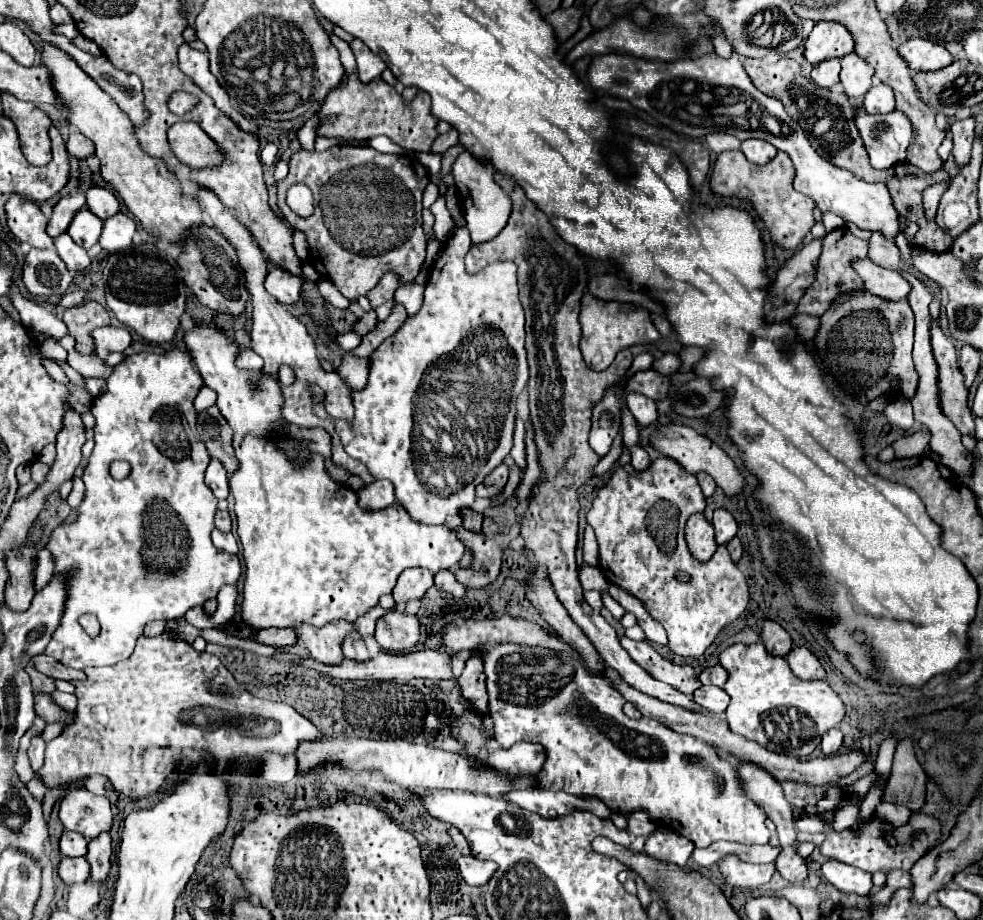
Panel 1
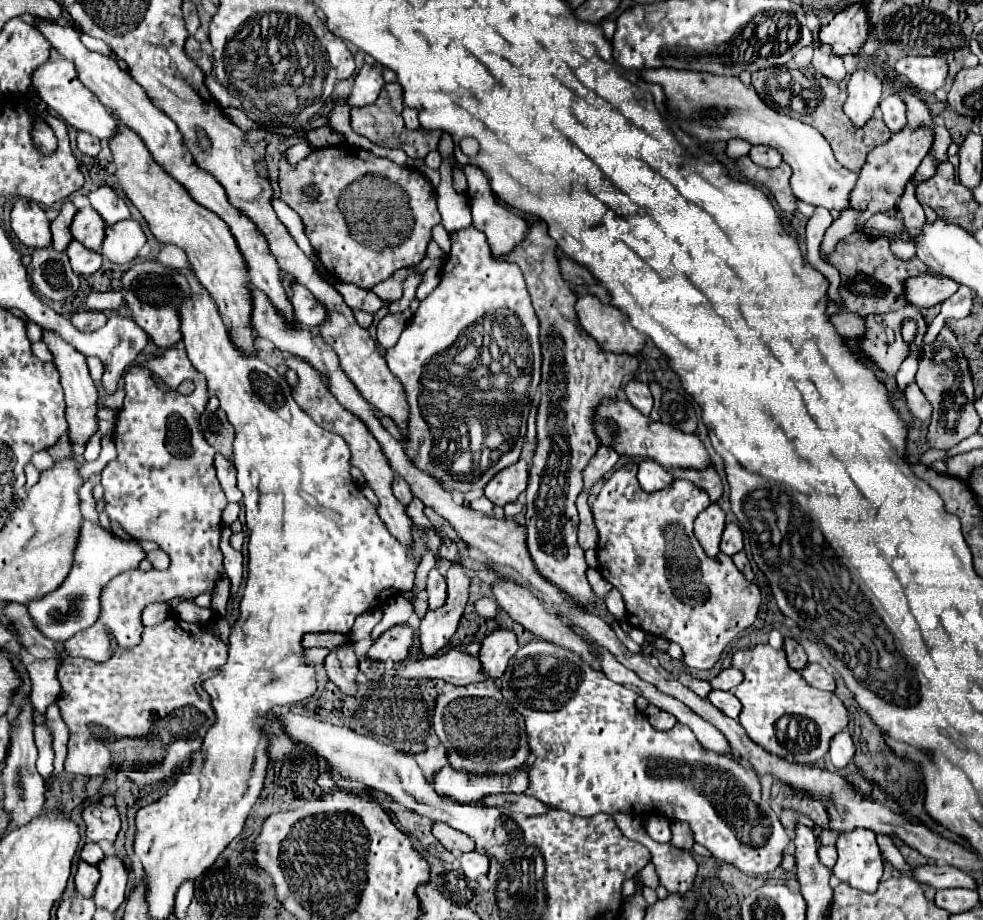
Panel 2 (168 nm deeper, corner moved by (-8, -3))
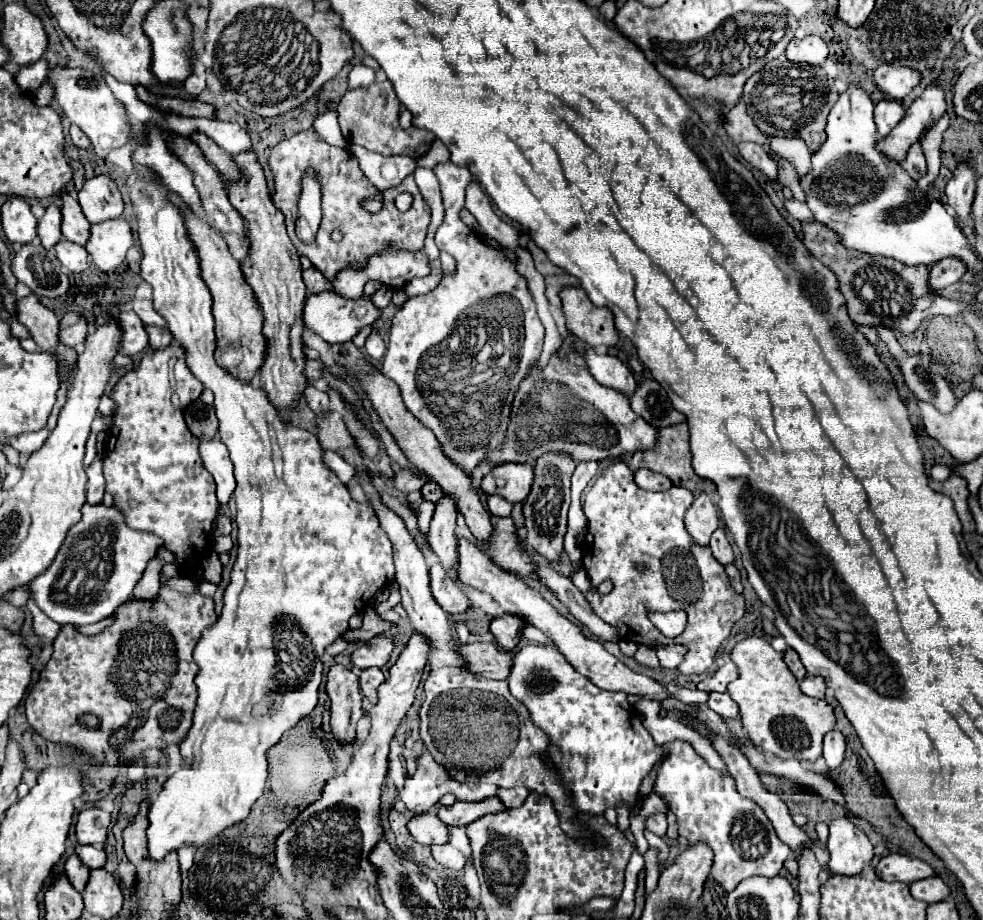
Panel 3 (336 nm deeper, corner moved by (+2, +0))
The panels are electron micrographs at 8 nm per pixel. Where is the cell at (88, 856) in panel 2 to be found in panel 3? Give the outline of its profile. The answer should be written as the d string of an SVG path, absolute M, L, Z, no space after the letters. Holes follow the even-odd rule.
M76 846L76 854L80 856L80 860L88 866L88 868L100 868L106 862L106 854L104 850L96 848L96 846Z

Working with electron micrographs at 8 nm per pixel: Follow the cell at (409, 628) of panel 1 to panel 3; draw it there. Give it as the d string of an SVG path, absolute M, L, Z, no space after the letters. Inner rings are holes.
M374 636L372 640L364 642L360 648L356 648L352 652L352 662L356 668L364 670L364 668L370 668L370 666L378 666L382 668L388 660L390 660L390 654L392 654L392 648L394 648L394 642L392 642L392 636Z

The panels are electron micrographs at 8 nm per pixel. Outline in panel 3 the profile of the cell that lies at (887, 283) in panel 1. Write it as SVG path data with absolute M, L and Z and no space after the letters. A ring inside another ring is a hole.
M940 260L940 264L934 264L928 274L928 286L932 292L942 292L946 286L958 282L964 272L966 268L960 260Z

